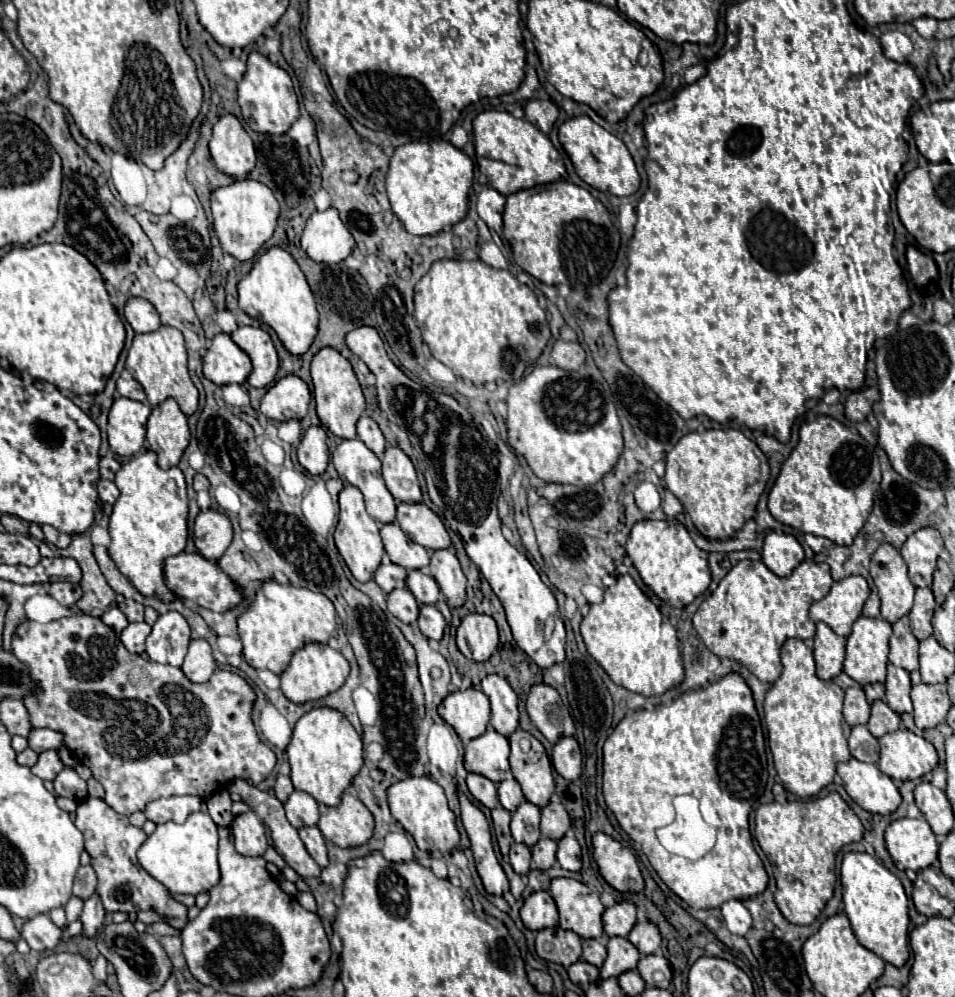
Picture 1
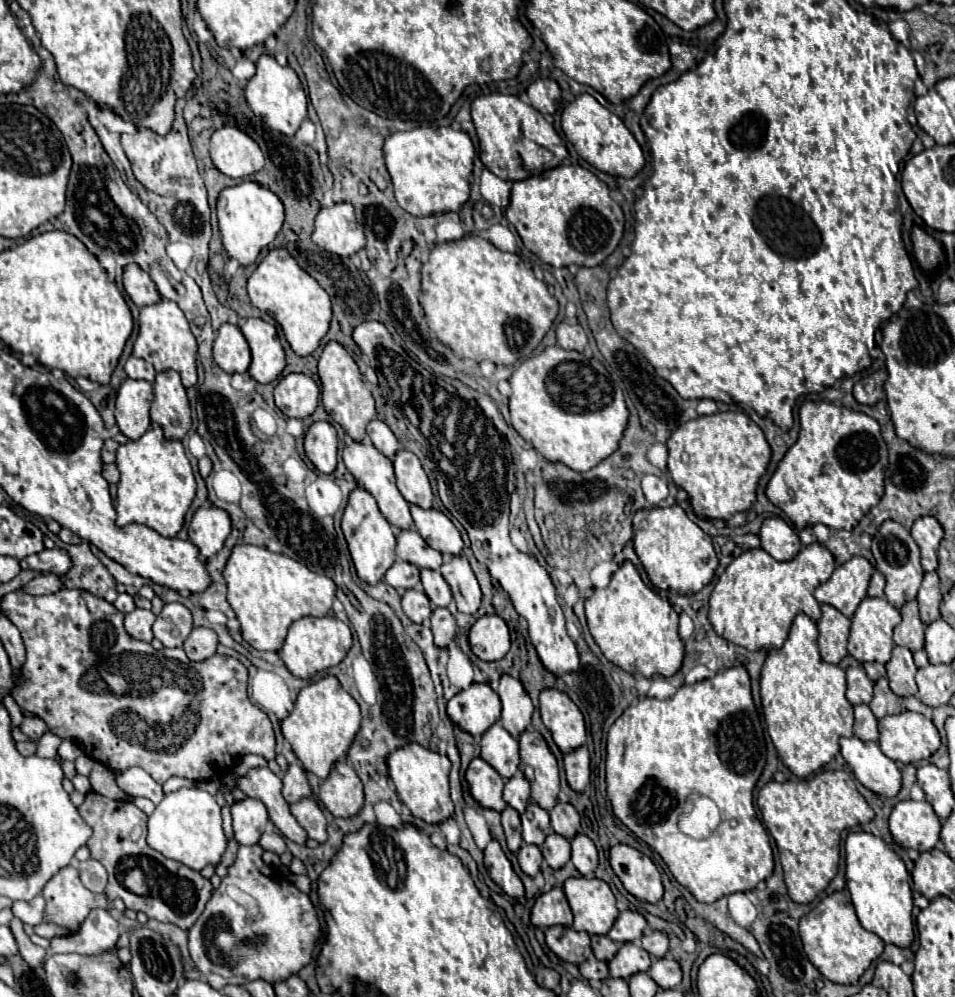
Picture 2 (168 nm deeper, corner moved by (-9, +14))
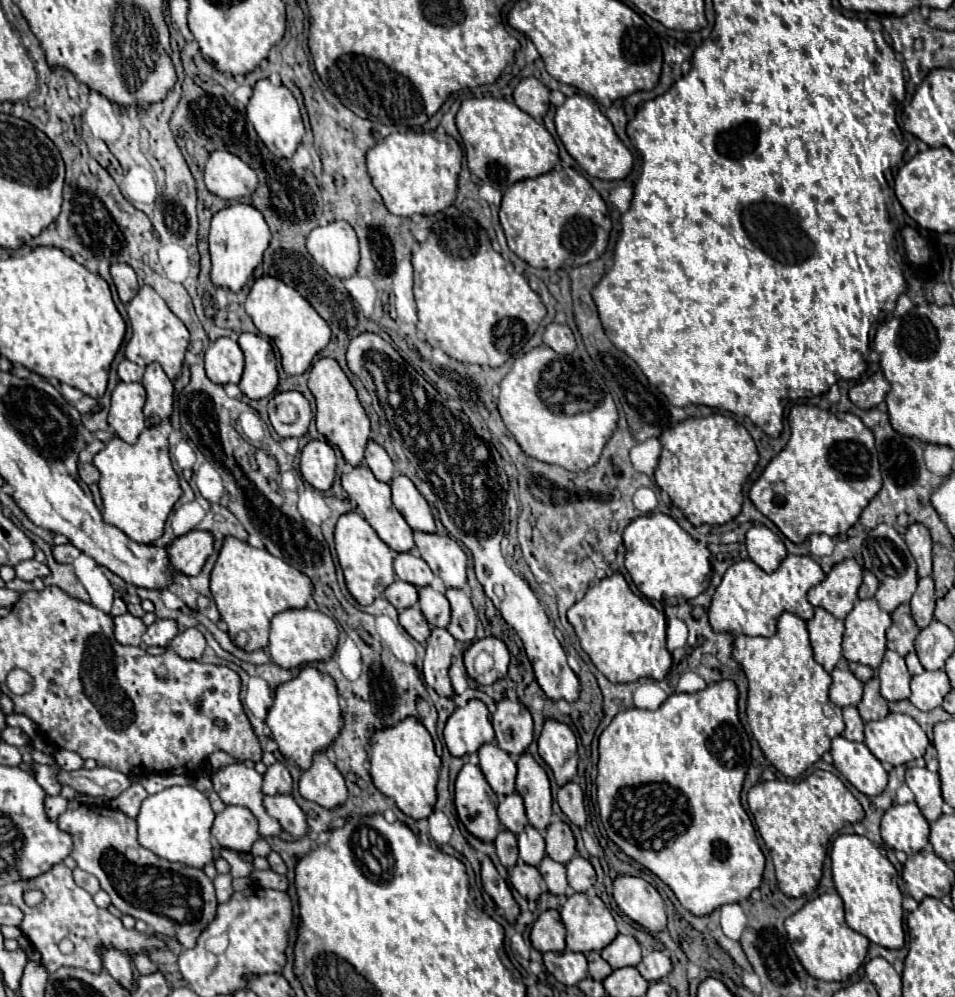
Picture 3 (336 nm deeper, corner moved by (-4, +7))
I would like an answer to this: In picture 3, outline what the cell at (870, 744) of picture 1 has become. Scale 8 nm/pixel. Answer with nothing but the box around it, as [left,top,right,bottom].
[844,707,864,743]

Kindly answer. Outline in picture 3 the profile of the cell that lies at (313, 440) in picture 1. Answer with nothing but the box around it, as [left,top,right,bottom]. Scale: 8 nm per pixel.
[300,439,336,491]

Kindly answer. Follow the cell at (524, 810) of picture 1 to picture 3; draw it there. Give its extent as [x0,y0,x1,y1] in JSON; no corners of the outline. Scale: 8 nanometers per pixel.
[518,823,546,867]

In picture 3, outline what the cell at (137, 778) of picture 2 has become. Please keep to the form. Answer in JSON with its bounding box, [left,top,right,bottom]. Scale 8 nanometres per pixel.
[58,767,134,799]

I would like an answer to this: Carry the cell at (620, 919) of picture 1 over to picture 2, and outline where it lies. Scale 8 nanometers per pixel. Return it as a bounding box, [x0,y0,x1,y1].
[609,910,647,944]

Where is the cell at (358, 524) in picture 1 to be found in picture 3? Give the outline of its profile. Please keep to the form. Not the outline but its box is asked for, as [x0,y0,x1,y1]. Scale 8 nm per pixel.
[336,511,394,605]

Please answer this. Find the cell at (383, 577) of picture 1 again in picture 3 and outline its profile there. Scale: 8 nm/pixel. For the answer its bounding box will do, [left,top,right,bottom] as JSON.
[386,581,418,609]

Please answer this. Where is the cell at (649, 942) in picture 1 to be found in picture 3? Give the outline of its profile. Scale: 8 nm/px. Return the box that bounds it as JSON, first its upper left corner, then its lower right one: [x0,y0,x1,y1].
[636,951,672,981]

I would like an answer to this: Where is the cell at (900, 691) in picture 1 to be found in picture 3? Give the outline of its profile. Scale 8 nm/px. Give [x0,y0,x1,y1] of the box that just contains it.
[878,651,910,701]

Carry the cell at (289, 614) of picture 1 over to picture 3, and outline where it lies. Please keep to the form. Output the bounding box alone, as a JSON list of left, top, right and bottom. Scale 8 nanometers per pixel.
[210,537,314,653]

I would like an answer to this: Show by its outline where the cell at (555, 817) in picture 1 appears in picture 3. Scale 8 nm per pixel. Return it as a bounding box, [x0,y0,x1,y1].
[544,821,576,863]

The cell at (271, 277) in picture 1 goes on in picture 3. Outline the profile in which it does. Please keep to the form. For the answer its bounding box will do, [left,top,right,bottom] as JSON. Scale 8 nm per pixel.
[246,275,330,375]

